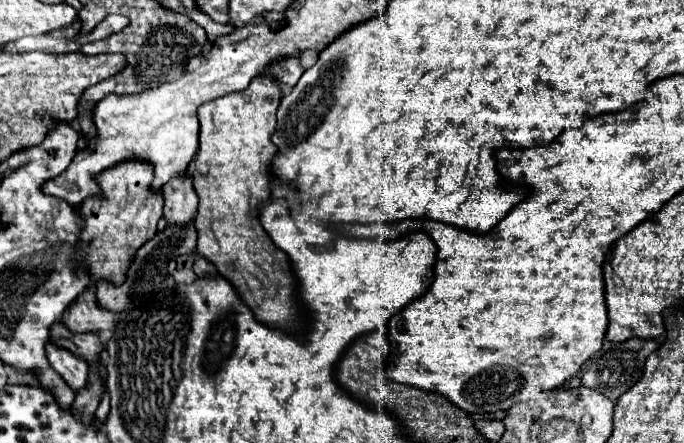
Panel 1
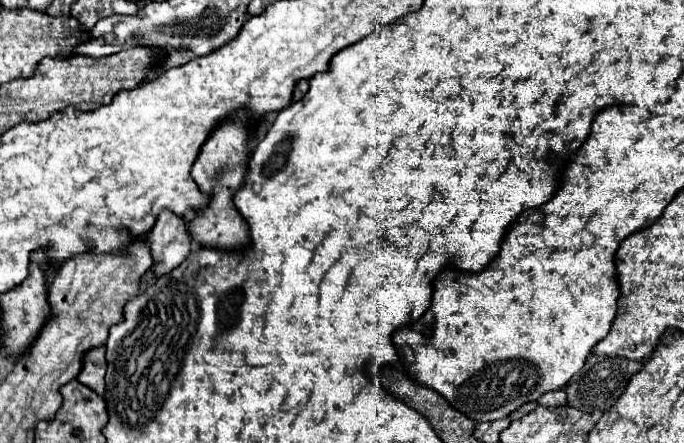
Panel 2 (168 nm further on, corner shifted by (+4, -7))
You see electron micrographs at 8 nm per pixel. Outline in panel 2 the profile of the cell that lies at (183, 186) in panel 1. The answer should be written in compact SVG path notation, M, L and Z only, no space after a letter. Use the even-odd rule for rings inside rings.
M162 211L154 229L146 237L152 253L154 275L164 275L176 269L190 253L190 239L184 221L170 211Z

